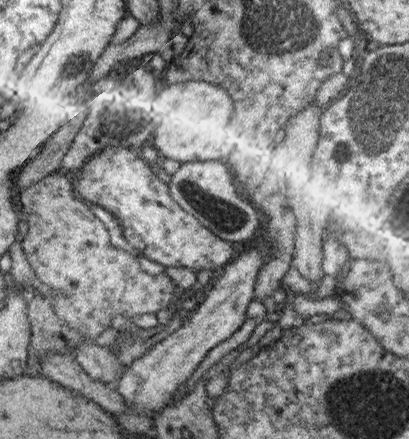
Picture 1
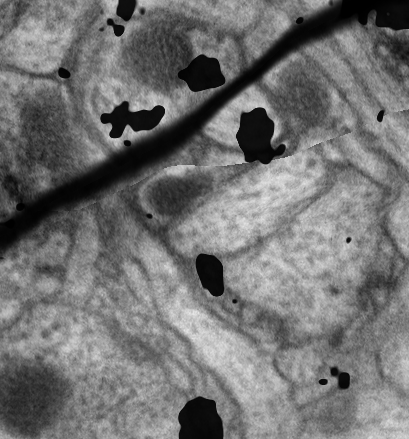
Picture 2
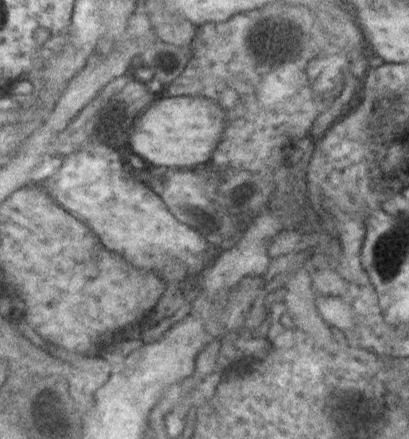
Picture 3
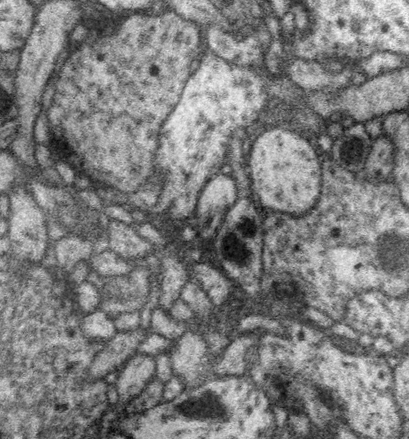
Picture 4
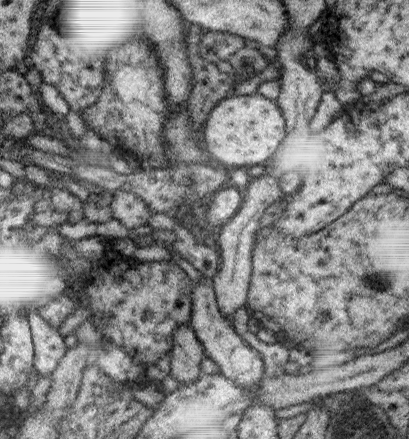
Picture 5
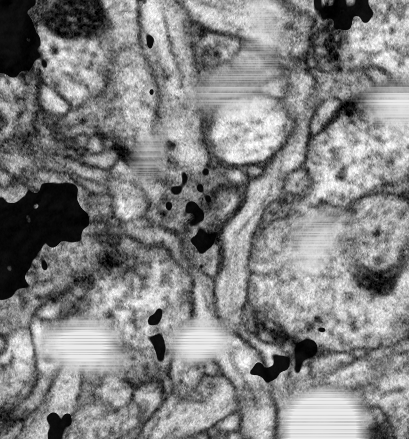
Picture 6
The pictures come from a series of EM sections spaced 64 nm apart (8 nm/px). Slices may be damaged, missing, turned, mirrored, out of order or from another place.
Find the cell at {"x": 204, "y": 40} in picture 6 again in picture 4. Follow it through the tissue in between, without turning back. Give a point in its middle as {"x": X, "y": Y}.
{"x": 379, "y": 161}

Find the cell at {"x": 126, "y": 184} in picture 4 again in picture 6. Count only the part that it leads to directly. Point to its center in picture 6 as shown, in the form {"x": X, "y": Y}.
{"x": 363, "y": 281}

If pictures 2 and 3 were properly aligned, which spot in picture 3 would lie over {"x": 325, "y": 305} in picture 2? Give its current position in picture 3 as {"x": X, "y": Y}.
{"x": 58, "y": 317}

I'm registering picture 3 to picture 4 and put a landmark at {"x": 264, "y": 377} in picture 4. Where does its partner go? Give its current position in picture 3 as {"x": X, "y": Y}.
{"x": 370, "y": 191}

